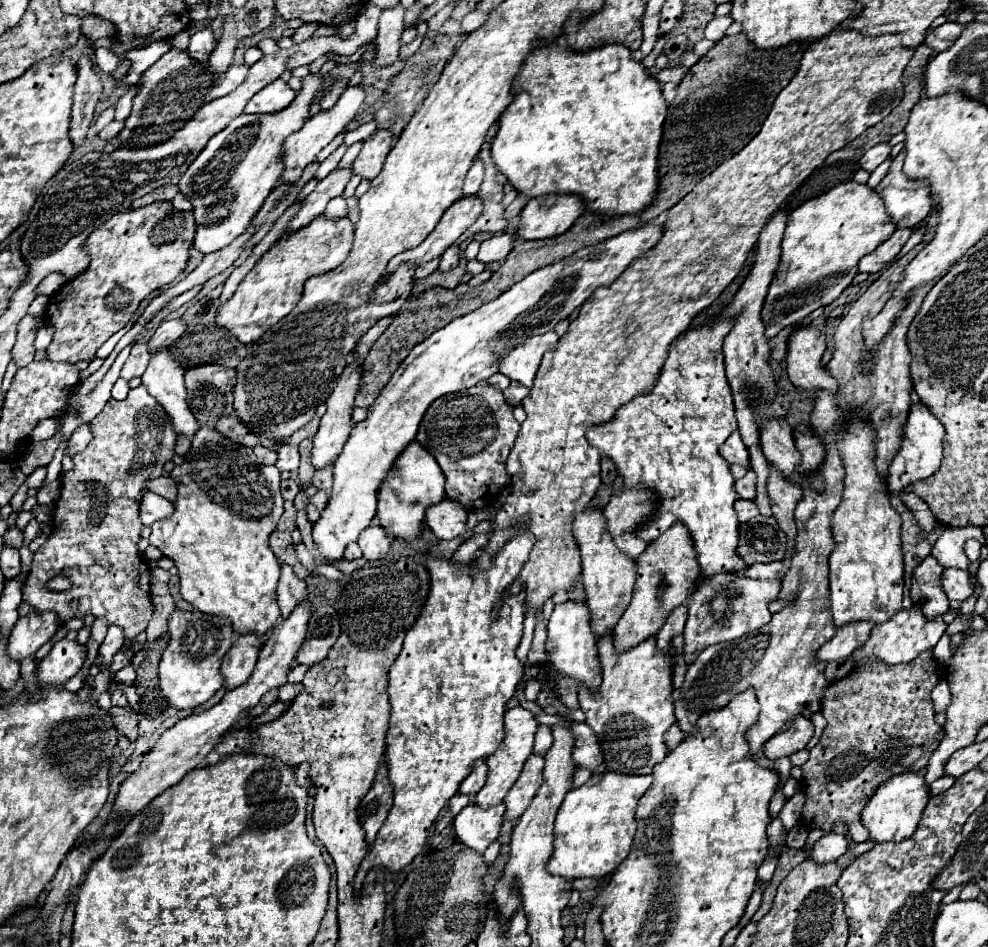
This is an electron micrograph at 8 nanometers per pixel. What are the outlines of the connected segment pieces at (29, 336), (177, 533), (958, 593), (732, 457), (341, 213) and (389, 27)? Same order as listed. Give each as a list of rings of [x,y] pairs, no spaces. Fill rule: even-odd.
[[[27,314],[17,327],[17,339],[14,349],[12,349],[12,361],[16,363],[16,367],[26,367],[32,363],[34,359],[34,340],[36,334],[33,330],[34,324],[38,317]]]
[[[204,425],[194,435],[192,447],[184,455],[184,463],[174,467],[170,475],[178,483],[178,497],[174,501],[176,511],[172,517],[156,523],[158,527],[154,527],[154,533],[150,535],[150,545],[174,559],[180,575],[180,593],[196,611],[232,621],[232,629],[238,635],[266,635],[280,617],[274,597],[280,563],[268,547],[268,537],[276,529],[284,505],[284,499],[280,497],[280,471],[276,467],[260,465],[252,449],[230,443],[230,439],[216,433],[212,425]]]
[[[944,569],[944,573],[940,575],[940,585],[942,585],[942,591],[946,593],[948,599],[964,601],[972,595],[972,587],[970,587],[970,581],[968,581],[968,571]]]
[[[734,431],[734,433],[726,439],[724,447],[720,447],[720,455],[722,455],[730,465],[740,465],[740,467],[746,467],[746,469],[750,467],[748,449],[746,449],[746,445],[742,443],[738,431]]]
[[[336,197],[328,203],[326,207],[326,213],[332,217],[332,219],[340,219],[340,217],[346,217],[346,199],[344,197]]]
[[[398,6],[383,10],[378,21],[376,65],[390,65],[399,57],[400,38],[404,29],[405,9]]]

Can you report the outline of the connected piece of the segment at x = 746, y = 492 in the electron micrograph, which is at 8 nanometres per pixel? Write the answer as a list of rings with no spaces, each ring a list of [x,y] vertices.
[[[748,469],[746,477],[734,483],[734,489],[736,489],[738,497],[742,497],[742,499],[754,499],[756,497],[756,473],[752,469]]]

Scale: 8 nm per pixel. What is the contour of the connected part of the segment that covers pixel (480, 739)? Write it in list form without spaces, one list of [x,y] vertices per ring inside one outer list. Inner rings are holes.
[[[524,533],[512,541],[508,541],[496,555],[494,567],[488,571],[472,571],[472,563],[456,567],[450,561],[428,559],[426,567],[430,571],[430,595],[418,617],[418,621],[410,627],[404,639],[402,651],[388,675],[388,695],[390,695],[390,727],[386,733],[386,765],[388,779],[394,787],[394,803],[384,821],[382,829],[368,855],[364,857],[356,879],[354,893],[358,895],[364,883],[364,877],[374,867],[384,867],[390,871],[402,871],[408,863],[414,861],[418,853],[422,853],[428,831],[436,821],[442,807],[454,797],[458,785],[472,771],[474,763],[486,759],[496,751],[500,739],[504,737],[504,713],[506,703],[514,697],[516,685],[526,673],[526,665],[516,659],[516,647],[522,639],[522,621],[524,595],[504,599],[500,613],[496,619],[490,619],[492,605],[502,597],[504,589],[510,587],[512,581],[518,579],[524,561],[532,549],[532,535]]]

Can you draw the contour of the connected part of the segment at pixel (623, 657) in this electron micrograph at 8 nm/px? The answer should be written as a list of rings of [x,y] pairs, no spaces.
[[[606,635],[598,641],[598,657],[600,657],[600,665],[602,665],[600,691],[596,695],[588,695],[588,691],[578,691],[580,709],[586,715],[586,725],[596,733],[596,739],[600,739],[598,745],[604,755],[606,771],[624,773],[624,775],[648,775],[648,773],[652,773],[652,767],[656,763],[660,763],[660,759],[664,759],[664,755],[668,751],[666,743],[664,743],[664,735],[670,729],[670,725],[676,721],[672,697],[670,697],[674,651],[672,651],[672,655],[660,653],[656,649],[656,641],[652,637],[652,639],[646,639],[646,643],[632,647],[626,653],[614,653],[612,637]]]

